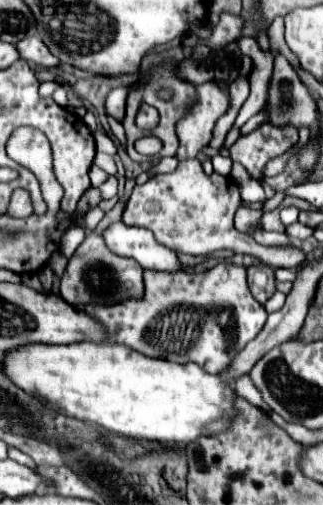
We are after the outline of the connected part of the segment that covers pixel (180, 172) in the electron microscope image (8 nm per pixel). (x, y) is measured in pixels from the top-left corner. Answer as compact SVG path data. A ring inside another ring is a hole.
M187 159L179 161L177 171L169 175L155 175L147 183L135 185L123 211L123 223L151 229L155 241L177 253L205 257L221 249L231 249L235 253L257 257L275 269L297 269L305 261L305 253L297 247L263 247L249 235L239 233L233 225L233 217L239 205L243 205L243 201L239 187L231 177L223 177L219 173L205 175L199 159Z

